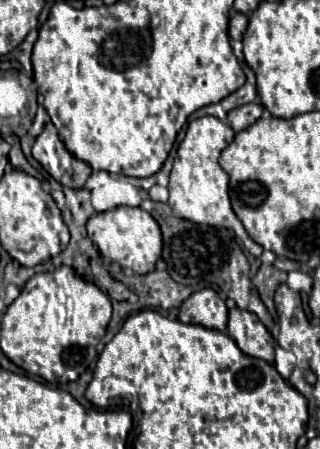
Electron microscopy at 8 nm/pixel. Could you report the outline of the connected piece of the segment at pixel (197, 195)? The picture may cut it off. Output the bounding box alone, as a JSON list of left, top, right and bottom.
[168,116,262,256]

